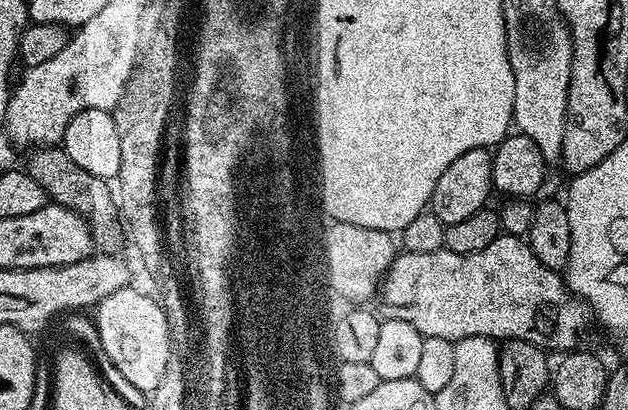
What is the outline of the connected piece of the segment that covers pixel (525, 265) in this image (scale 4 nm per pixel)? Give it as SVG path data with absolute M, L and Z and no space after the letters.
M501 233L488 248L478 253L459 254L446 248L433 253L402 252L391 263L381 287L379 302L384 318L406 321L424 338L444 337L454 343L471 336L485 336L496 341L527 340L546 351L566 353L582 344L586 330L593 323L591 309L572 294L564 276L542 264L522 236L506 233Z

